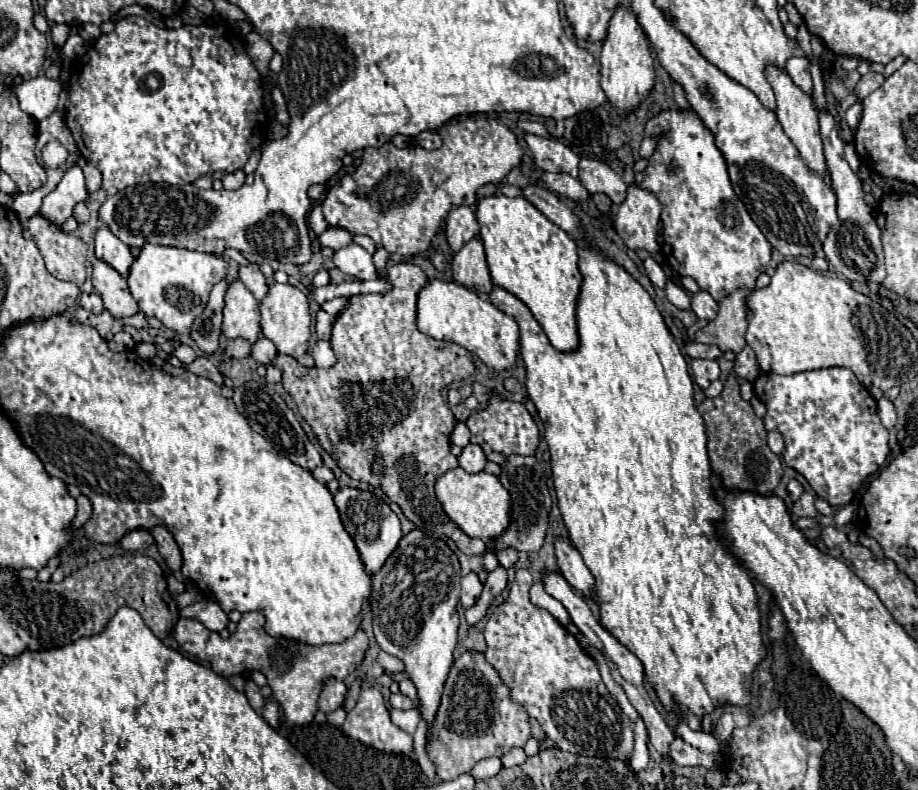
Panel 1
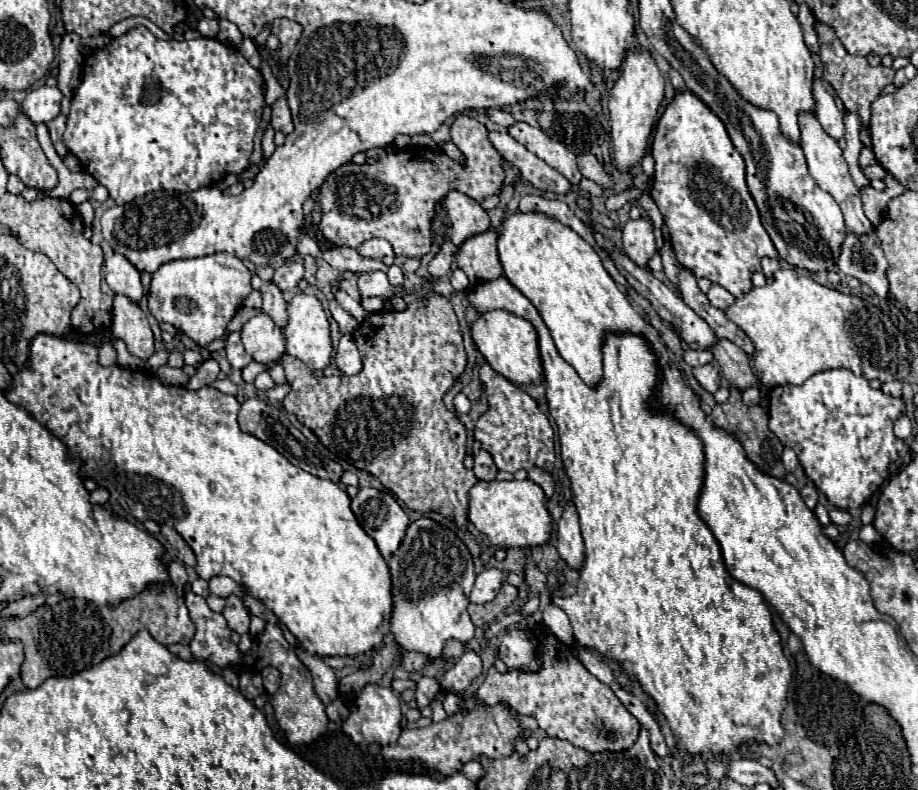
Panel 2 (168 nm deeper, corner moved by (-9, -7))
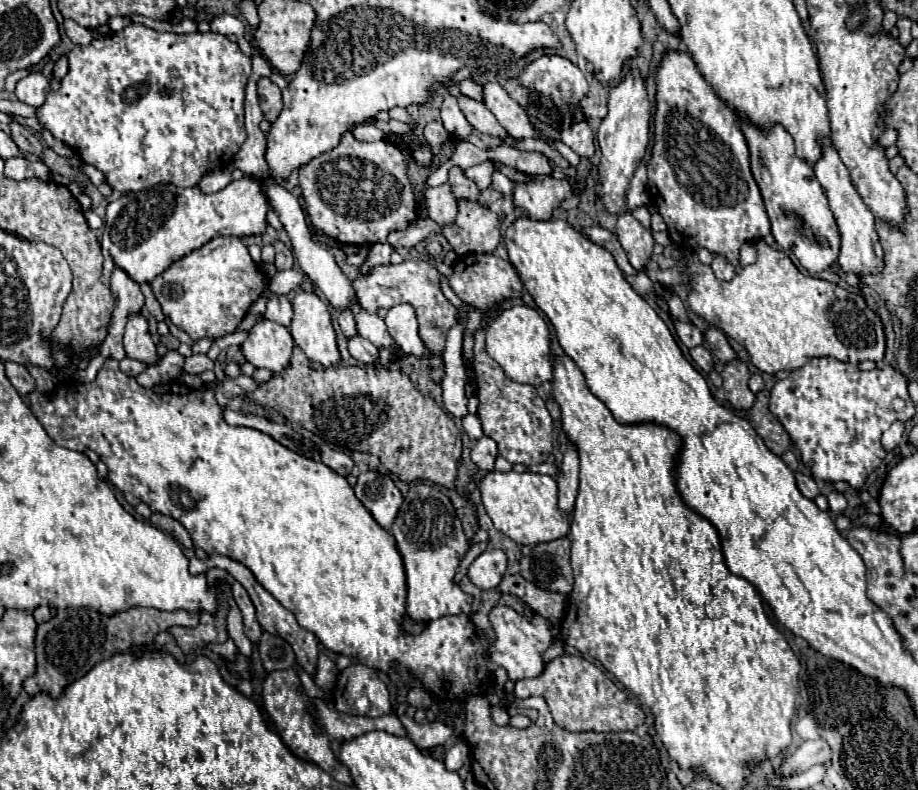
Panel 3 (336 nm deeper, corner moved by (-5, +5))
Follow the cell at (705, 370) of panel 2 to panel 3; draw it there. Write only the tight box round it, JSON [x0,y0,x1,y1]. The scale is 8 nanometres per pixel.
[691,345,713,373]

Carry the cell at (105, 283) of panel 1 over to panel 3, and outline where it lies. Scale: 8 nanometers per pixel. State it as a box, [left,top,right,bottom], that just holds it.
[123,315,159,365]

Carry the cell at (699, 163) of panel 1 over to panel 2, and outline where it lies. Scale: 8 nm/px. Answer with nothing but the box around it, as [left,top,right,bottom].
[651,91,777,297]

